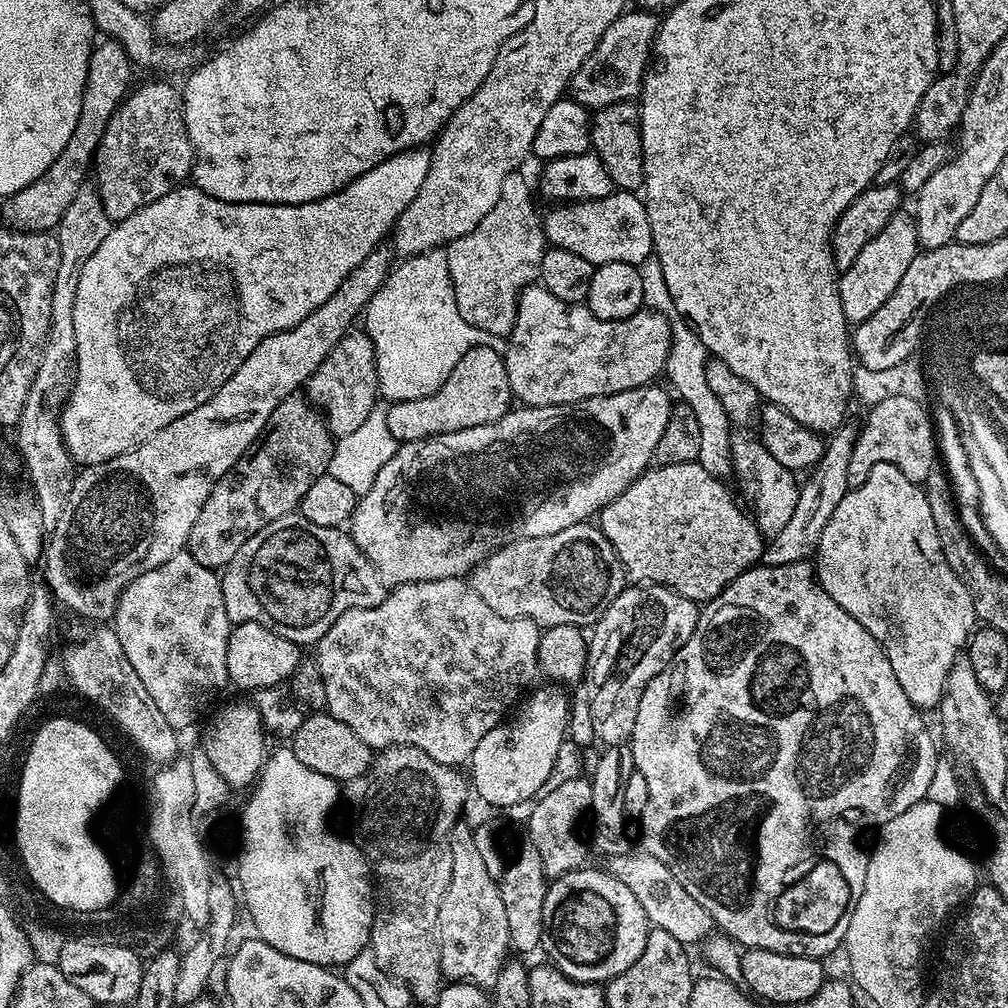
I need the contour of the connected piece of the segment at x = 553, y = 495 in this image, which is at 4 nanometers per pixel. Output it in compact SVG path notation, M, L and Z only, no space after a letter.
M659 383L643 384L630 390L622 390L618 394L606 394L598 398L579 400L577 404L555 404L554 406L516 406L502 418L482 426L470 426L457 432L439 432L437 436L427 436L421 440L406 440L399 445L382 470L378 472L374 484L365 488L363 495L357 499L356 509L352 511L350 535L352 541L366 554L366 558L378 570L385 585L409 584L410 582L426 582L442 578L464 578L477 568L484 559L498 548L519 538L546 538L546 534L558 534L558 530L566 530L566 526L583 524L591 521L605 505L629 488L643 472L647 472L653 463L658 442L662 442L662 434L672 417L673 397L667 387L659 388Z

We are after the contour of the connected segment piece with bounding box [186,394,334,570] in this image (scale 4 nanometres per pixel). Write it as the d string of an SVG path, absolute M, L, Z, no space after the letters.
M303 395L288 396L276 407L274 414L270 414L268 425L260 433L260 439L240 457L236 467L212 488L212 493L208 495L198 514L198 522L194 522L190 530L186 551L195 560L202 562L202 566L213 570L223 569L224 565L230 562L230 558L238 554L240 547L254 534L258 534L258 530L299 509L306 490L314 486L319 476L327 473L333 445L334 437L324 425L323 416L308 403Z

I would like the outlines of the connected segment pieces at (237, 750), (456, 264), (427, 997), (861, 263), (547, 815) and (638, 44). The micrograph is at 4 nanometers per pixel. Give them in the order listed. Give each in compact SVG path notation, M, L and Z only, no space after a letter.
M246 700L230 702L210 716L211 714L207 717L209 720L204 728L200 750L213 763L214 770L222 776L229 789L251 787L266 759L266 751L264 752L266 733L261 716L256 708Z
M517 170L508 175L494 210L470 234L453 240L446 248L454 298L462 318L492 338L506 338L512 332L520 293L539 277L546 247L542 216L536 213L532 201L534 188L522 173Z
M397 746L383 749L373 759L368 772L345 783L342 796L348 799L352 820L356 823L358 843L370 861L374 877L374 915L370 950L388 975L408 987L413 1001L418 1005L435 1005L442 987L440 971L440 939L438 938L438 906L442 894L450 886L454 870L452 857L452 828L461 819L460 811L470 796L470 784L451 764L434 762L430 754L417 748Z
M901 210L892 216L880 233L862 246L862 254L854 258L854 266L839 273L842 314L846 314L849 325L855 326L870 318L870 314L874 314L874 310L878 310L878 306L882 306L882 302L894 294L898 282L902 282L902 274L906 274L906 266L914 262L920 243L916 221L906 212Z
M581 774L578 778L570 778L570 782L562 782L562 786L558 786L555 790L543 793L531 805L533 808L528 816L526 831L538 849L538 858L542 858L542 870L545 876L555 878L572 872L575 868L585 867L587 860L584 859L588 856L590 844L585 833L584 836L580 833L580 823L583 820L585 823L586 820L591 789L591 779Z
M625 10L618 19L610 22L598 46L590 50L582 66L578 66L572 76L571 99L577 100L583 108L599 110L639 97L652 55L652 43L656 40L657 27L658 16L655 11Z

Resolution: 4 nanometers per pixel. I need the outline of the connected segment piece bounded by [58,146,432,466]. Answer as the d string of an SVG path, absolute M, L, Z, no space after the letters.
M427 147L410 148L397 156L386 158L374 170L366 170L354 182L344 187L343 192L335 192L321 200L305 204L243 204L242 202L222 202L201 188L195 186L177 186L162 198L150 202L150 206L142 206L130 218L117 220L112 225L110 234L106 234L102 246L94 250L94 255L82 266L82 274L78 278L78 294L74 298L74 342L76 343L76 362L70 387L66 392L58 417L60 433L64 439L66 450L72 455L77 465L101 464L110 458L118 458L118 454L137 448L144 440L149 440L158 430L170 426L182 414L190 414L202 402L216 393L221 386L250 358L254 346L275 332L290 330L302 322L318 306L322 306L336 293L338 286L363 262L375 248L381 247L380 240L395 229L396 219L418 198L418 190L422 190L422 182L426 182L426 170L430 170L432 153Z

